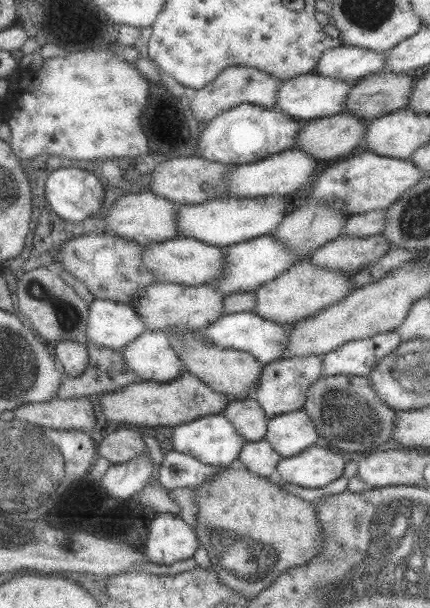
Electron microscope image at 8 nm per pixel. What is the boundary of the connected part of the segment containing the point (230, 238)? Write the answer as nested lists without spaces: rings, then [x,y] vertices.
[[[225,196],[198,204],[180,204],[177,207],[177,227],[182,237],[195,238],[207,245],[226,247],[246,242],[261,235],[272,234],[285,217],[282,196],[235,198]]]

